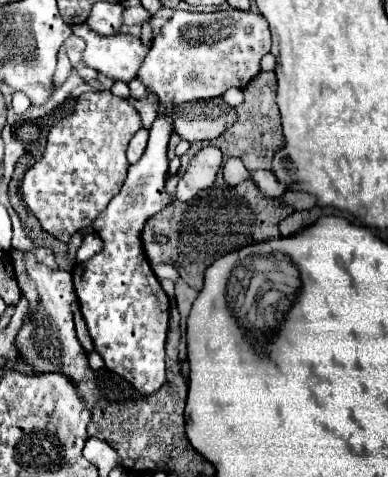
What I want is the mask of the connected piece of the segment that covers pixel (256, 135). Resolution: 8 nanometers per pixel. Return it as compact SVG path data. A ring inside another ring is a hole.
M260 72L246 88L244 88L244 102L240 106L236 106L236 114L238 120L228 128L228 132L224 132L222 136L218 136L212 142L196 142L188 148L188 152L180 158L182 166L178 170L178 174L174 178L166 180L166 192L174 194L176 192L176 184L182 178L182 174L188 168L188 162L192 160L192 156L202 148L202 146L218 146L222 150L224 160L228 160L230 156L238 156L246 170L270 170L270 162L274 152L282 146L282 130L280 130L280 122L278 122L278 108L276 108L276 74L274 72Z

